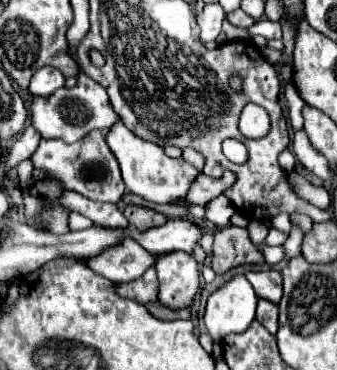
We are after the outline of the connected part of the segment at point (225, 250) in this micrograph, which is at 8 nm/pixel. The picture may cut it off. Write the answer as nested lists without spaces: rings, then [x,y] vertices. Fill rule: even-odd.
[[[225,226],[215,234],[211,268],[215,274],[225,274],[241,264],[263,264],[263,254],[251,244],[245,228]]]

